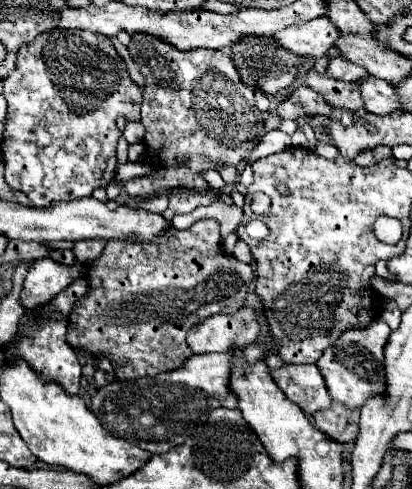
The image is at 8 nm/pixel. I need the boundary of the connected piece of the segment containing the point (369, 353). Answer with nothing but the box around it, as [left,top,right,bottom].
[317,318,391,410]

